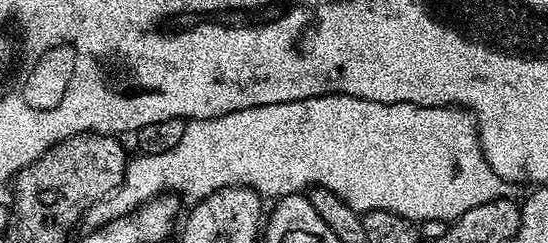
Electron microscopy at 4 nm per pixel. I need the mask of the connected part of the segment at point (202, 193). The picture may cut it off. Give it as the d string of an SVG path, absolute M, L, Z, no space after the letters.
M329 95L327 97L311 97L310 99L298 99L297 101L287 101L286 103L270 103L269 105L255 105L249 109L239 109L233 113L227 113L221 117L211 117L201 121L189 120L184 127L182 139L178 142L178 147L174 147L165 153L140 153L133 156L128 162L124 172L124 181L111 198L110 204L116 208L117 214L123 215L135 210L137 205L153 197L159 197L171 191L179 195L185 202L195 203L205 201L211 193L217 189L225 189L231 185L247 185L249 189L256 190L261 198L279 199L297 191L307 190L309 187L319 187L334 191L334 195L341 197L350 208L363 215L372 209L385 209L394 211L406 219L415 221L429 221L438 219L439 221L453 222L457 217L470 211L474 207L482 207L482 203L496 201L500 197L508 197L510 191L509 182L503 181L492 168L488 166L483 151L480 149L480 137L476 133L476 122L467 109L453 107L450 105L412 105L408 101L387 101L378 103L370 99L361 97L346 97L343 95Z

